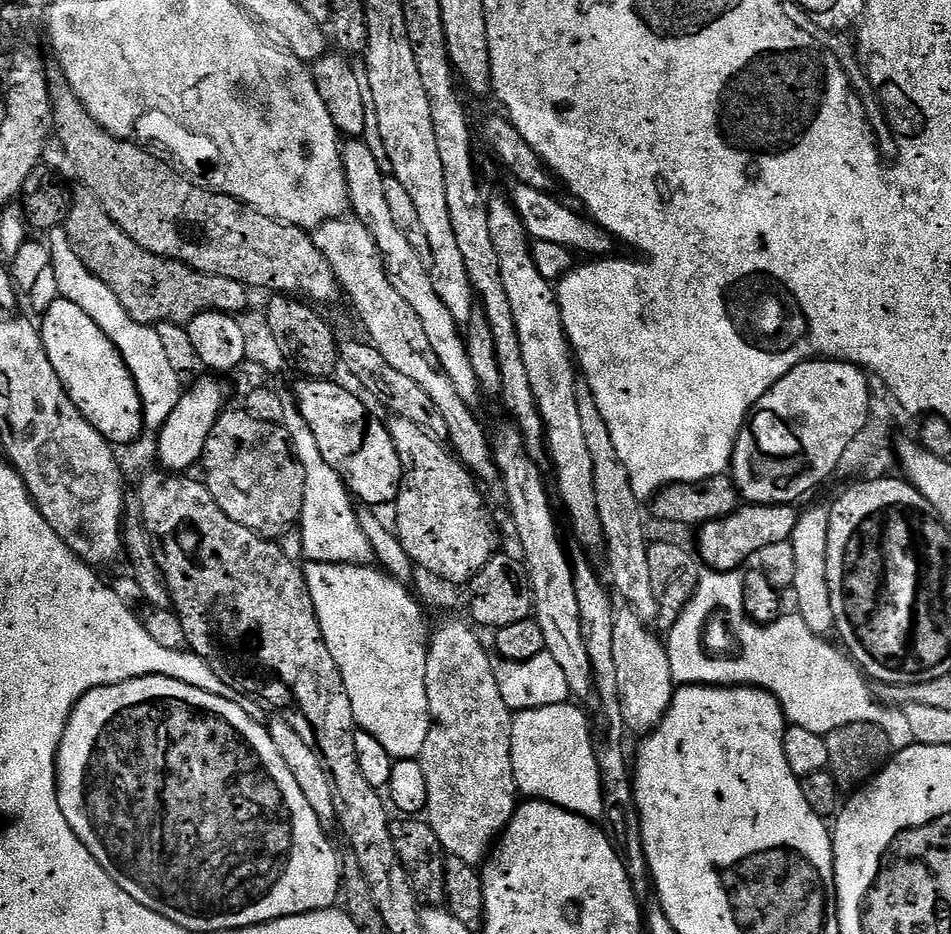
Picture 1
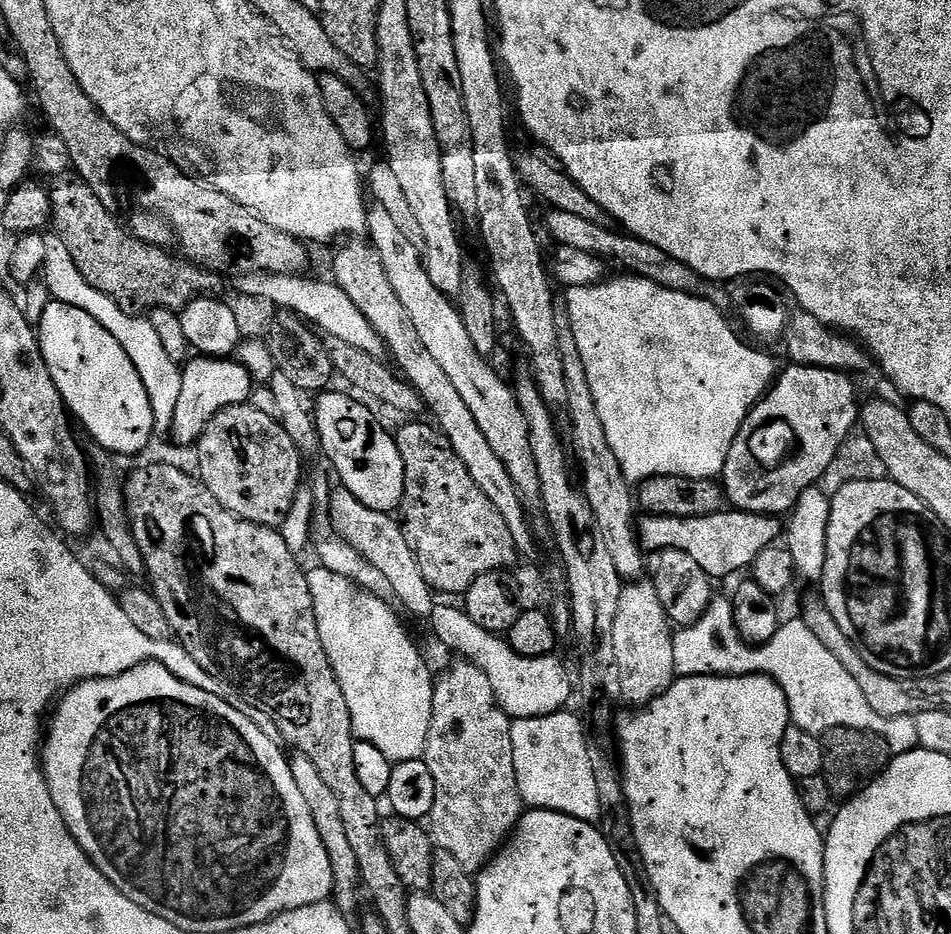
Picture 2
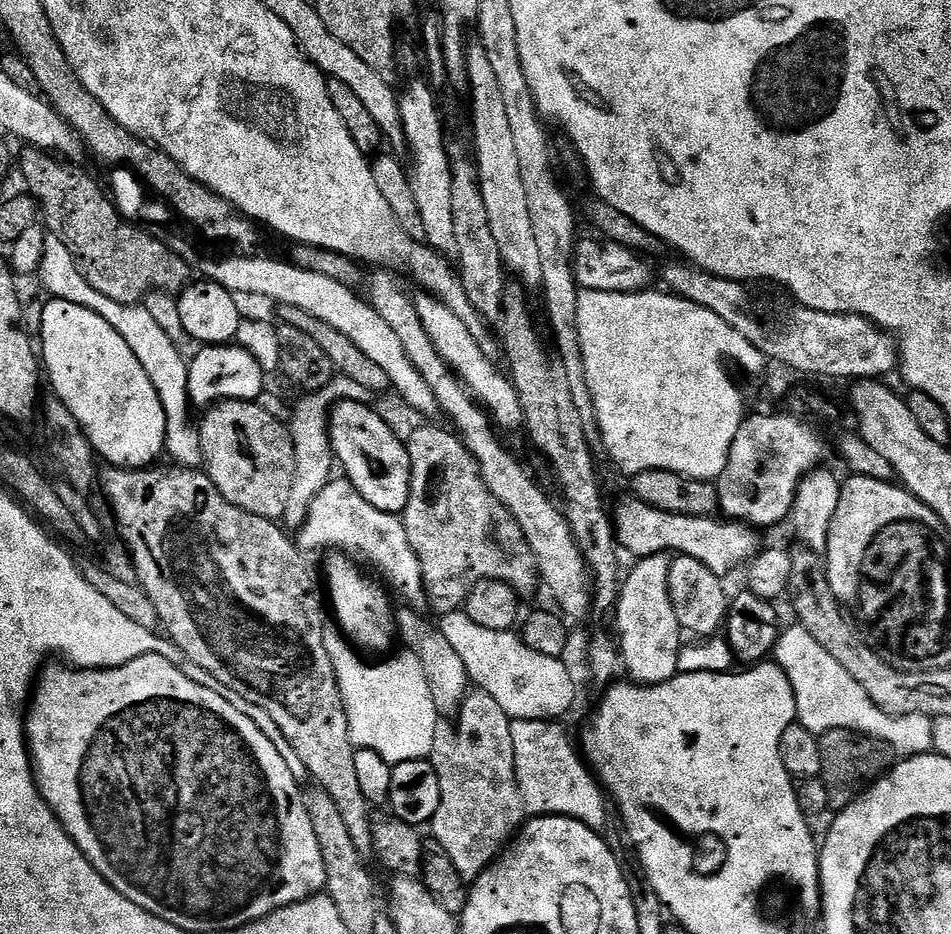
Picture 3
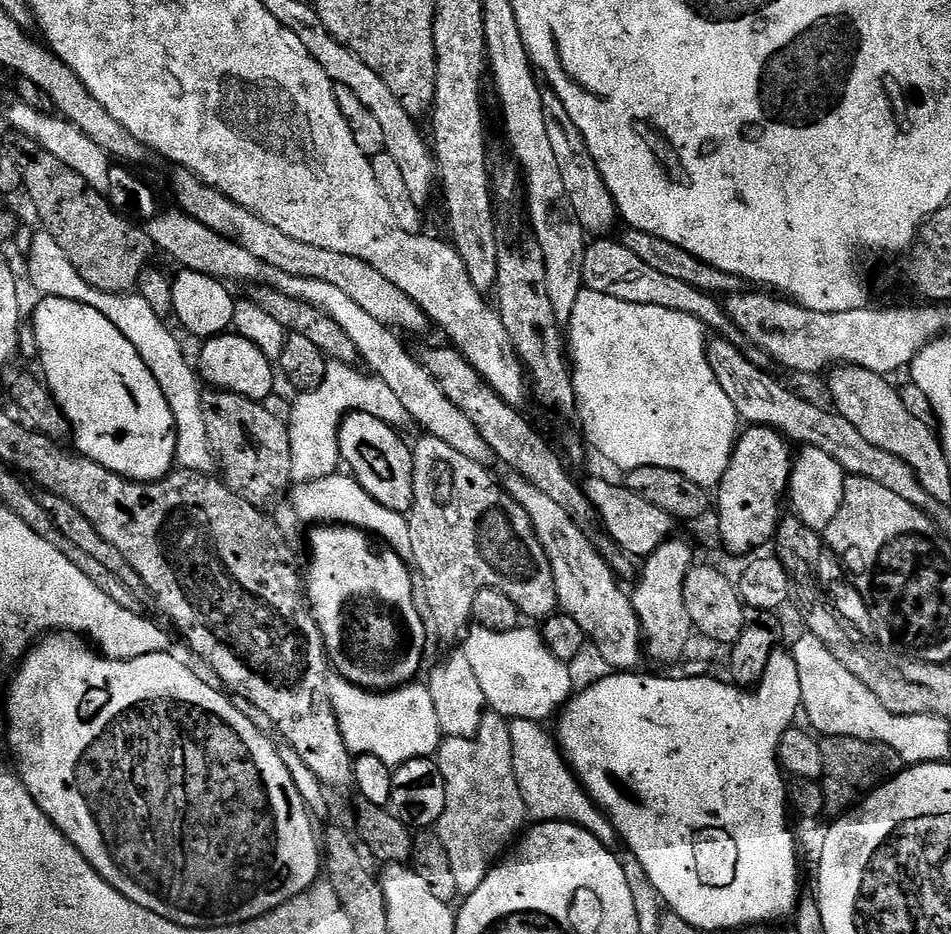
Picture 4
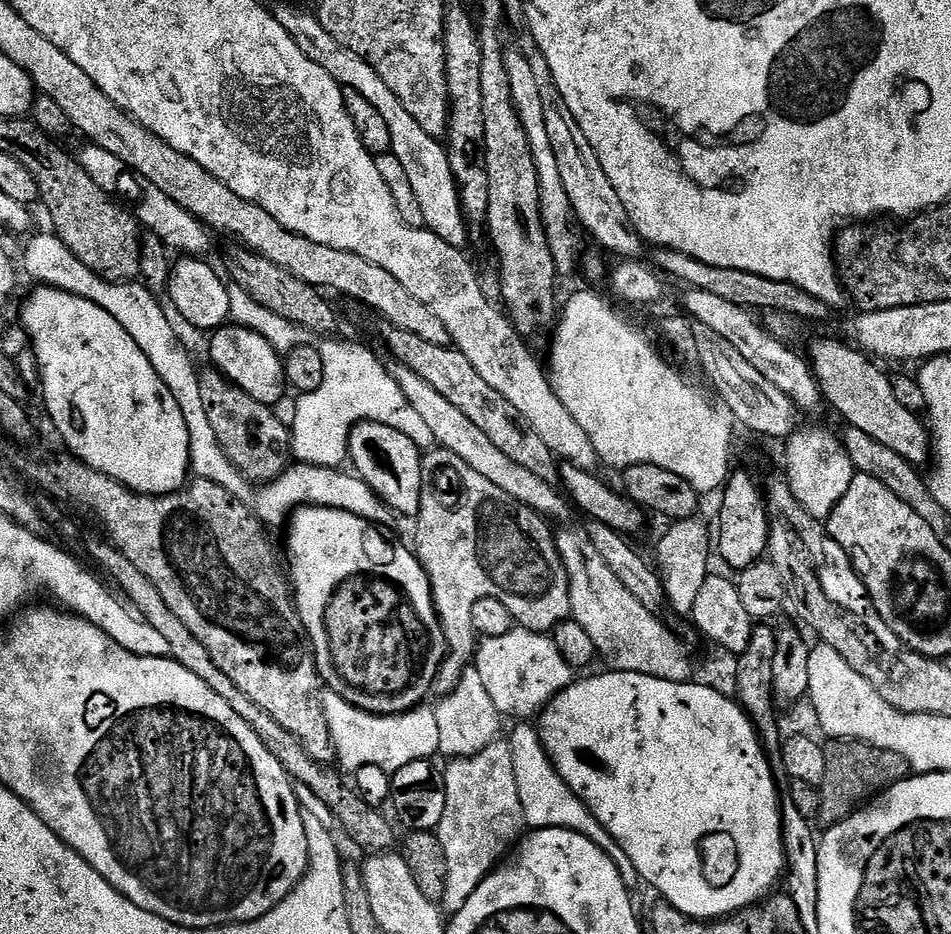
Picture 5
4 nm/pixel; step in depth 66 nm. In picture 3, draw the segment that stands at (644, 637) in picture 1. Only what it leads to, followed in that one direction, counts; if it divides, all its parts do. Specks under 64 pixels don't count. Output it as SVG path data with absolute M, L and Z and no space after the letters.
M646 556L635 561L623 577L616 601L614 617L618 632L618 651L622 668L633 681L641 686L661 684L672 680L680 672L682 629L680 619L670 598L670 566L673 557Z

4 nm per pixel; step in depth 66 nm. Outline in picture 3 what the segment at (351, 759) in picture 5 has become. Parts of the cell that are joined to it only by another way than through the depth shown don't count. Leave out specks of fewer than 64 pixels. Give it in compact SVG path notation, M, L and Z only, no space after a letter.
M328 626L324 629L326 654L330 654L336 671L336 681L342 694L344 709L348 715L348 729L356 748L374 750L387 764L393 766L411 760L420 760L420 752L432 755L431 739L424 736L424 724L420 720L404 720L404 716L416 716L420 712L420 692L422 696L422 665L418 657L410 651L401 651L401 656L393 658L389 664L363 664L361 653L349 645L339 627Z

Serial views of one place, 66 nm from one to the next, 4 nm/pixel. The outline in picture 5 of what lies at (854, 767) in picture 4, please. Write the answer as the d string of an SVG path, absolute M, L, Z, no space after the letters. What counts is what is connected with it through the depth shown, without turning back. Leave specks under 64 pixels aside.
M829 739L824 744L826 778L818 785L820 790L819 823L831 826L842 822L853 812L865 807L880 793L893 788L898 782L913 775L913 768L902 756L893 750L879 749L864 741Z

